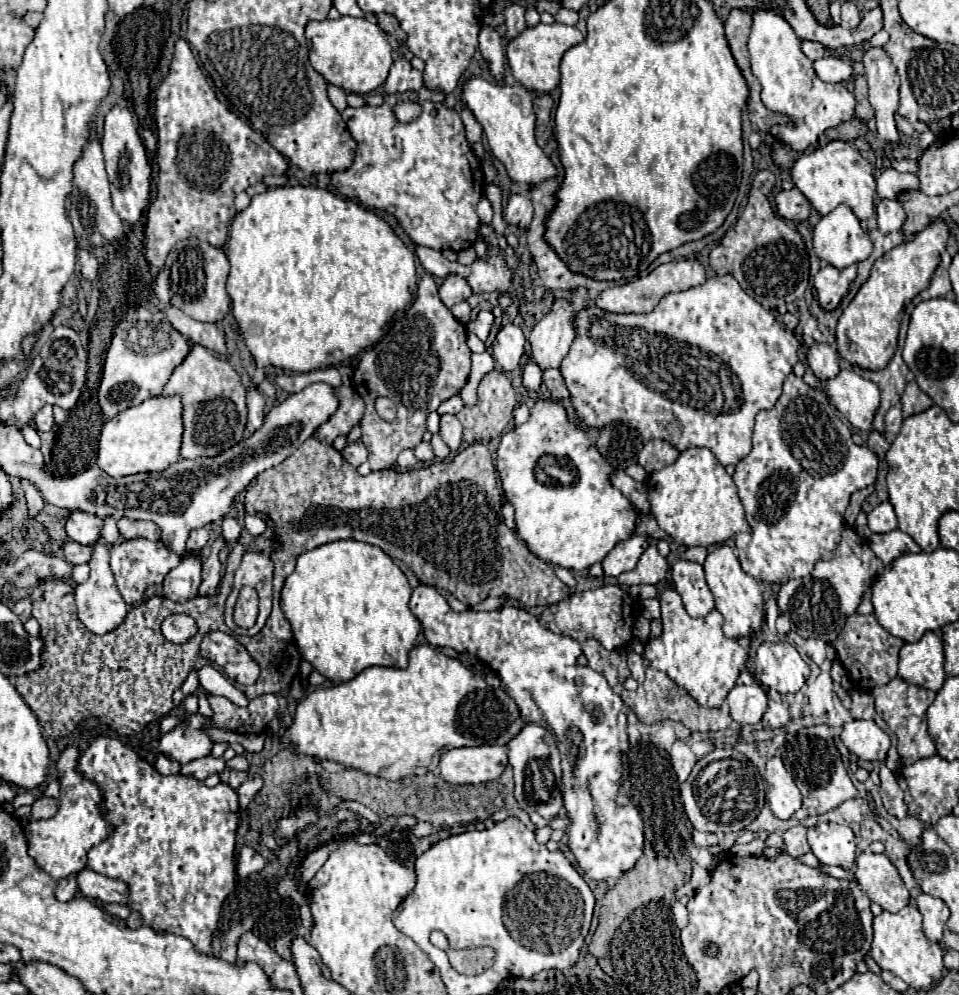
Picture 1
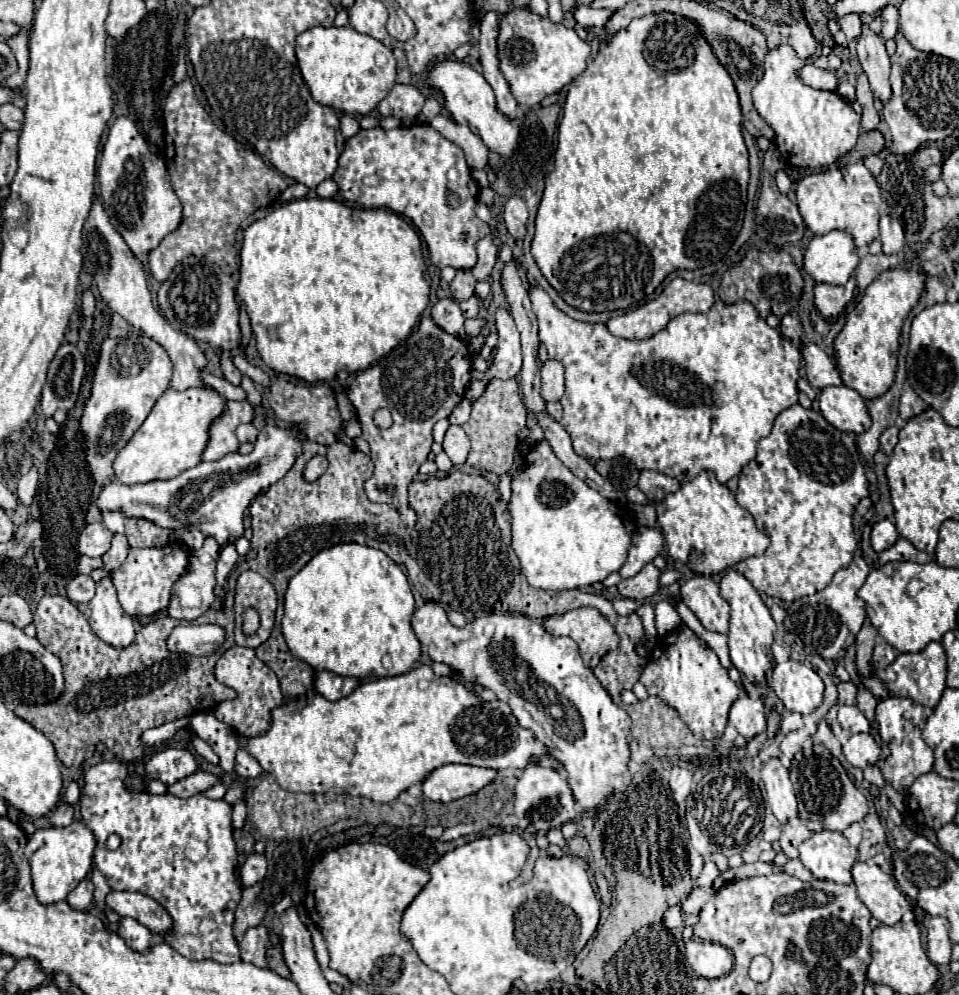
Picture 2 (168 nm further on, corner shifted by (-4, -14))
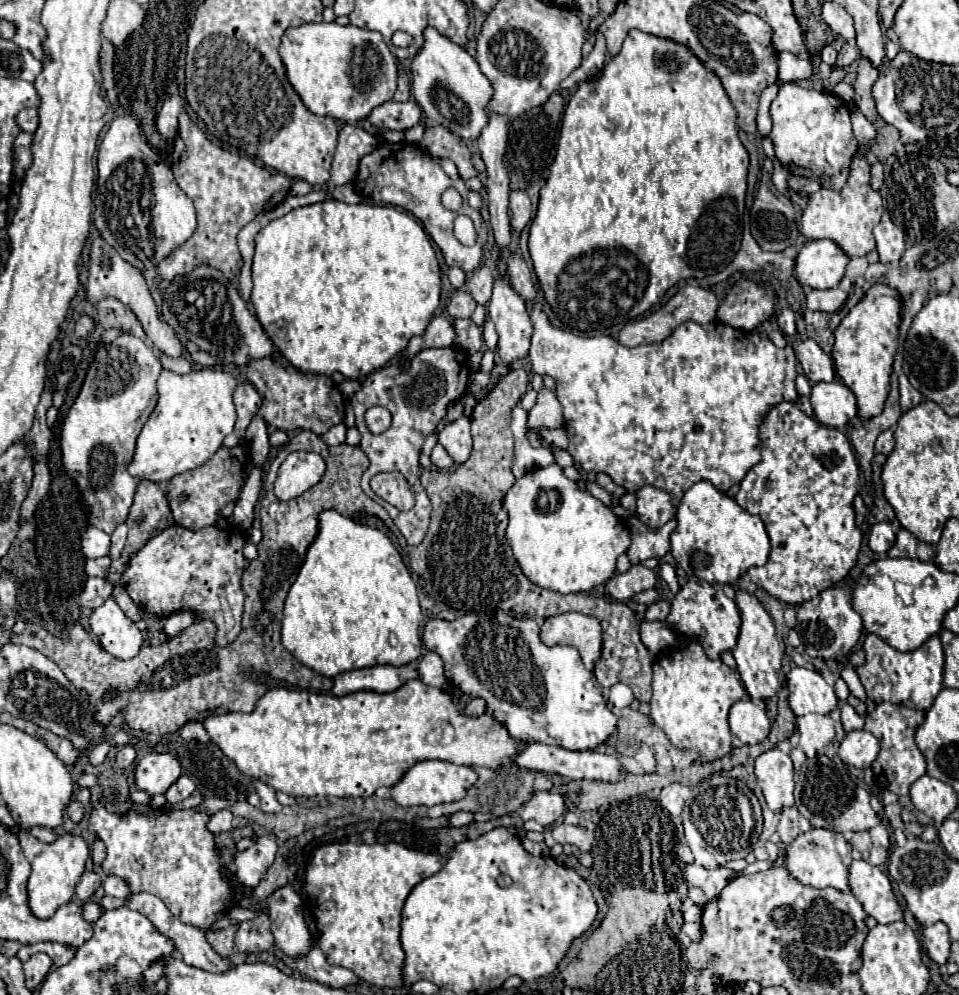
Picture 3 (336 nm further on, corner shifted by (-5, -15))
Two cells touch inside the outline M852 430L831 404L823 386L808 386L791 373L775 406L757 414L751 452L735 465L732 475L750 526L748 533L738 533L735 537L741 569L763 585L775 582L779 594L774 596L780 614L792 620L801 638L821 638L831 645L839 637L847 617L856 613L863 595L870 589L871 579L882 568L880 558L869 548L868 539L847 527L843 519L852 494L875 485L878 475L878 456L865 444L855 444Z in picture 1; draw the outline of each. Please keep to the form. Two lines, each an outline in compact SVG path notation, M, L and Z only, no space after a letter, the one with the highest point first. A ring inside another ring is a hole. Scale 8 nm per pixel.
M793 373L789 374L784 381L781 397L777 399L775 406L757 414L753 427L751 452L748 452L747 456L743 457L735 465L735 473L732 475L732 478L735 485L737 485L738 496L744 506L746 520L750 526L748 533L738 533L735 537L736 555L741 569L760 581L761 584L773 585L771 582L775 582L775 587L778 587L791 580L808 577L817 562L830 560L833 553L835 553L835 549L840 544L843 530L847 527L843 514L850 503L850 497L858 490L866 488L866 486L875 485L878 475L878 456L875 456L875 453L871 452L865 444L862 446L855 444L851 436L852 430L850 425L843 419L841 413L837 411L837 408L831 404L823 386L808 386L802 378L795 376Z
M846 527L843 530L840 544L830 560L817 562L808 577L797 578L778 586L779 594L775 593L774 596L780 614L792 620L801 638L821 638L827 644L833 645L843 630L847 617L856 613L863 595L866 594L867 589L870 589L871 579L878 575L881 568L880 558L877 558L869 548L868 539L863 538L856 529Z

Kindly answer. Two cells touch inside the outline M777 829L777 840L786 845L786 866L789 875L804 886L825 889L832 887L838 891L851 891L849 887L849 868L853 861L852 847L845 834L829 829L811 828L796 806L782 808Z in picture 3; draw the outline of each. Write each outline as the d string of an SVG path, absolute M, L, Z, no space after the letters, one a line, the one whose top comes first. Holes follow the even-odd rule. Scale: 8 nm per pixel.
M796 806L782 808L782 812L779 812L779 815L780 821L776 837L778 841L781 841L786 846L792 843L792 840L797 835L811 829L808 819L804 815L801 815Z
M811 828L792 840L786 847L786 866L789 875L804 886L825 889L832 887L838 891L851 891L849 868L853 861L852 847L845 834L829 829Z

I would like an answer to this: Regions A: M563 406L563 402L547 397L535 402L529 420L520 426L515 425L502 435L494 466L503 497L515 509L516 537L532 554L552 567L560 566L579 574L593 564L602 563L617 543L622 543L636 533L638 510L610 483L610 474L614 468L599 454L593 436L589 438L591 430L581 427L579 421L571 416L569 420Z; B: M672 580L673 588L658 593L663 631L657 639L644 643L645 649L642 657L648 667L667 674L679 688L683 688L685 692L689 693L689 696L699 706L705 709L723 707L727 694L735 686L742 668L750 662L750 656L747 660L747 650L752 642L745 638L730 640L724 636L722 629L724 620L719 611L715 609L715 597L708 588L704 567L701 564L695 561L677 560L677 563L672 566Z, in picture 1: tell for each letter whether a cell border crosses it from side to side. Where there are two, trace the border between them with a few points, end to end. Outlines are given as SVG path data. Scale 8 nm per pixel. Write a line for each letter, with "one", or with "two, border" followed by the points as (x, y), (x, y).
A: one
B: two, border (674, 587), (680, 596), (684, 609), (693, 617), (704, 615), (714, 609)

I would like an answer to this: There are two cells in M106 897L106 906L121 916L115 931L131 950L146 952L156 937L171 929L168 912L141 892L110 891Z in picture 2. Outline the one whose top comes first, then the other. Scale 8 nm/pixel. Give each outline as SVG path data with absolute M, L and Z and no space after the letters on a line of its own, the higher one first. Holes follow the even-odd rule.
M110 891L106 906L122 918L133 918L151 930L155 937L171 929L172 920L161 904L141 892Z
M122 918L115 928L117 934L127 943L127 947L137 952L146 952L156 941L156 937L151 930L143 924L139 924L133 918Z

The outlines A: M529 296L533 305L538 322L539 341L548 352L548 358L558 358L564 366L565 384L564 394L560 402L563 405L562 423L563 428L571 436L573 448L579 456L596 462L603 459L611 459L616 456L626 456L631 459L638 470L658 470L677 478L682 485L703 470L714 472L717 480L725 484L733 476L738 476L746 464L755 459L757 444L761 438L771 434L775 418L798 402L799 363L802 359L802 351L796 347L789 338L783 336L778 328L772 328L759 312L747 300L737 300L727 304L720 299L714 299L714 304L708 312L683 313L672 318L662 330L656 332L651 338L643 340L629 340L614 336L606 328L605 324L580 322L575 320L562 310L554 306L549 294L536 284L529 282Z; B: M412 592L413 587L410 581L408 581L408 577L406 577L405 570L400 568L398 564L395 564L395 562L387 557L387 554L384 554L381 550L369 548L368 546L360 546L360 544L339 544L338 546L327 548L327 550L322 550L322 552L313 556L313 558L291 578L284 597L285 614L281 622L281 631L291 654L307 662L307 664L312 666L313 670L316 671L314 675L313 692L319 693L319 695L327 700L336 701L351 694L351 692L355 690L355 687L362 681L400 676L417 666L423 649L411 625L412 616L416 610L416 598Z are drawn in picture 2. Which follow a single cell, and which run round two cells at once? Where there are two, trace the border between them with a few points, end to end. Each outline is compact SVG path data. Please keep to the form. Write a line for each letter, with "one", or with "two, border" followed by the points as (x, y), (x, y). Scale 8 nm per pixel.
A: one
B: two, border (316, 671), (325, 670), (339, 675), (355, 677), (360, 682)

